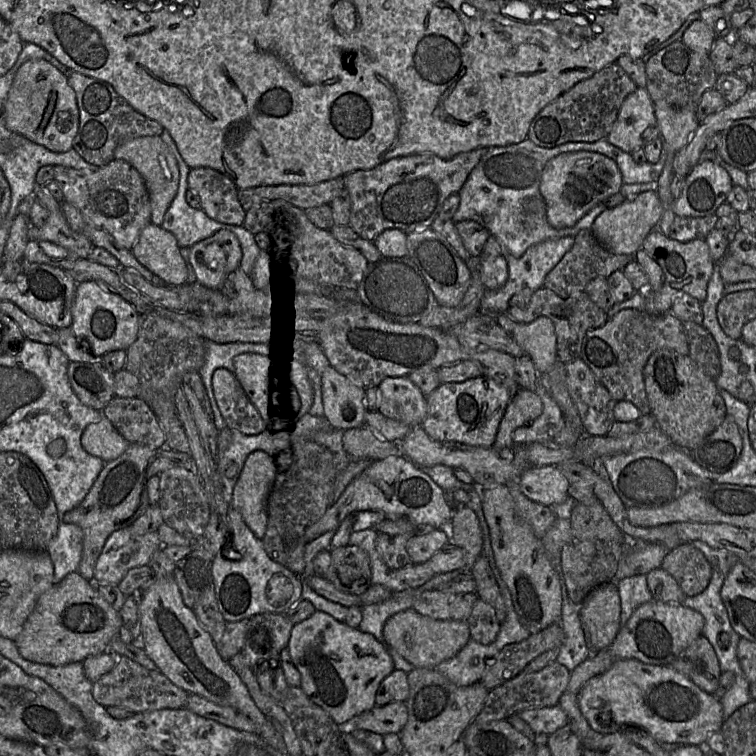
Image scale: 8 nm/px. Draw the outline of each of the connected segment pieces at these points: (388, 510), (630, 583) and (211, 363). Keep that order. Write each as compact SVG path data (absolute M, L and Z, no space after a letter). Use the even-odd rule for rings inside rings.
M404 455L390 456L373 461L367 469L357 476L343 491L341 496L330 506L325 514L305 530L305 541L308 543L330 530L337 530L342 520L352 512L364 510L382 511L386 518L406 517L418 525L429 525L434 528L446 528L450 525L454 507L451 505L447 493L433 481L420 467Z
M635 575L615 581L621 602L621 627L639 606L651 601L653 596L647 585L646 575Z
M205 341L205 363L198 373L203 381L207 395L209 397L213 411L214 423L219 431L225 428L227 425L221 415L214 397L212 386L213 373L218 368L225 368L233 373L233 359L235 356L242 353L257 353L262 355L272 354L272 350L256 344L257 343L254 342L216 343L213 341Z

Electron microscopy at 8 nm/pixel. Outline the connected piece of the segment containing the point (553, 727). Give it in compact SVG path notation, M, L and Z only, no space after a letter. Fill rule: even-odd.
M557 704L551 707L533 708L517 713L529 724L534 734L550 735L568 722L565 711Z

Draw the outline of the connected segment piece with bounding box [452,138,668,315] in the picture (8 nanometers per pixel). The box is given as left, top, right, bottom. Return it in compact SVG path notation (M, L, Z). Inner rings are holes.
M526 138L518 144L490 148L474 167L458 192L460 204L452 217L454 223L473 220L481 224L491 235L498 238L504 247L505 255L503 256L505 256L508 265L508 279L499 289L485 290L480 302L481 313L489 315L505 313L510 306L507 299L515 285L517 273L520 270L524 271L522 282L523 285L526 284L526 269L531 271L538 264L541 250L552 245L552 240L549 239L575 237L583 229L590 230L596 217L607 209L604 203L598 204L572 227L556 229L548 223L546 216L540 218L535 227L528 227L525 224L526 206L529 205L531 199L540 195L540 180L546 163L559 154L577 151L596 152L611 158L616 162L621 172L623 184L634 184L656 182L659 179L668 155L668 146L663 142L661 156L657 163L636 163L630 153L613 146L607 139L596 142L568 142L553 148L544 148Z

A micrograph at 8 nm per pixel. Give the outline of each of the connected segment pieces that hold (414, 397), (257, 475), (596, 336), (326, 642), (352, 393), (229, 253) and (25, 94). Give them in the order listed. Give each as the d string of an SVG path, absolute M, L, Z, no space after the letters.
M407 376L385 378L377 390L378 412L411 427L422 424L427 413L426 396Z
M262 450L251 452L233 487L230 503L260 540L267 528L267 499L277 477L277 458Z
M623 309L605 325L587 332L579 358L592 370L597 379L617 401L632 402L642 413L650 413L643 370L653 352L670 349L682 355L689 354L689 345L683 322L673 313L652 315L643 310Z
M316 611L293 626L287 652L300 673L299 687L345 728L353 717L376 705L379 685L395 670L390 649L385 643L323 611Z
M332 366L320 377L323 415L332 428L346 430L364 425L365 389Z
M219 230L190 247L190 264L198 283L221 290L227 276L238 269L242 251L236 236Z
M31 59L19 67L8 92L2 117L12 133L58 153L72 148L79 127L74 89L66 76L44 59Z

